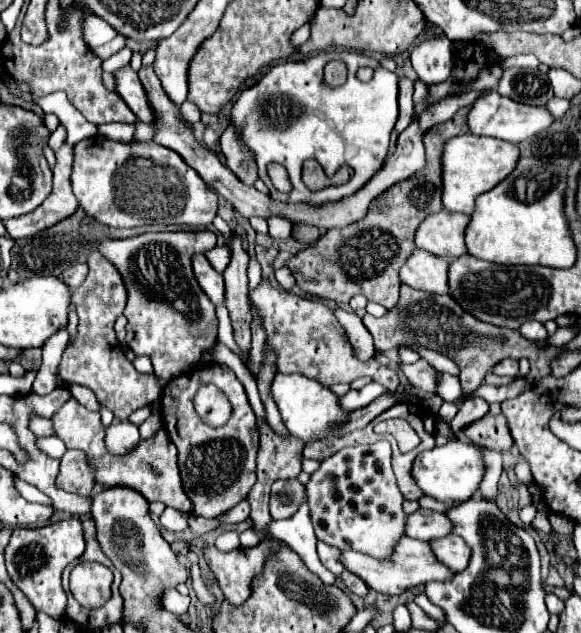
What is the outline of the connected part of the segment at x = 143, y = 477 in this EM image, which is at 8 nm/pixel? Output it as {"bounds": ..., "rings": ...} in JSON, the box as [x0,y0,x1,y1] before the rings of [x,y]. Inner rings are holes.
{"bounds":[52,399,192,513],"rings":[[[68,399],[60,411],[54,413],[52,417],[54,425],[54,435],[64,441],[68,449],[80,449],[86,453],[90,467],[94,469],[94,479],[102,487],[134,487],[142,497],[152,501],[160,501],[168,507],[174,507],[178,511],[190,513],[192,503],[186,497],[176,465],[176,449],[174,443],[170,441],[166,429],[158,429],[154,437],[150,439],[140,439],[140,443],[130,449],[124,455],[114,455],[106,447],[106,427],[100,421],[100,413],[88,411],[84,405],[80,405],[76,399]]]}

